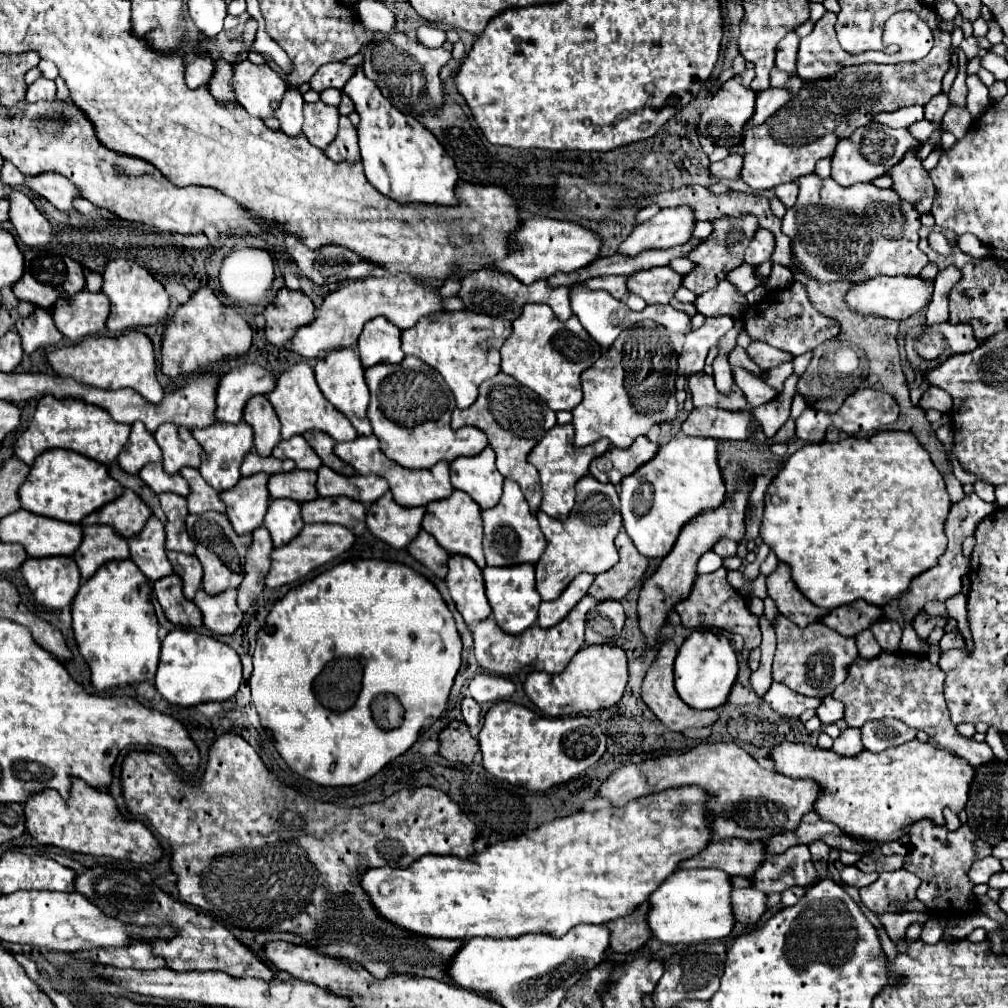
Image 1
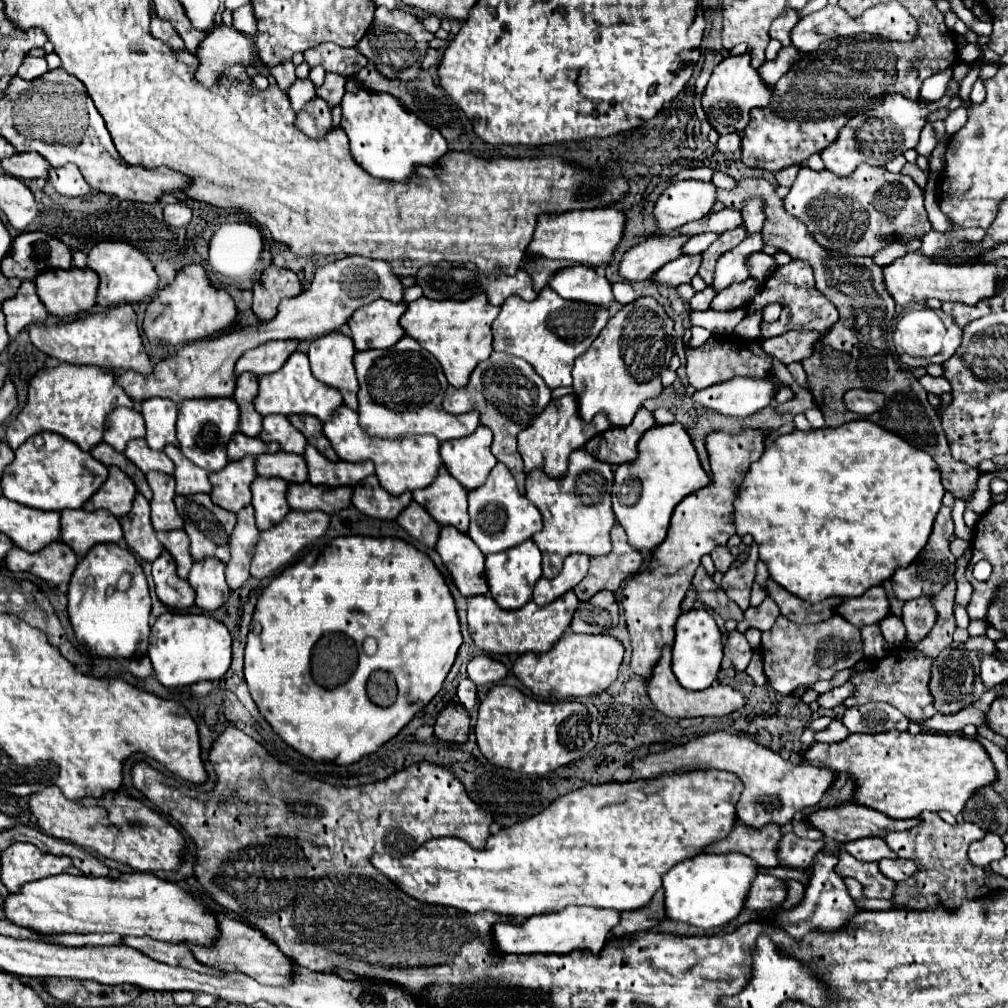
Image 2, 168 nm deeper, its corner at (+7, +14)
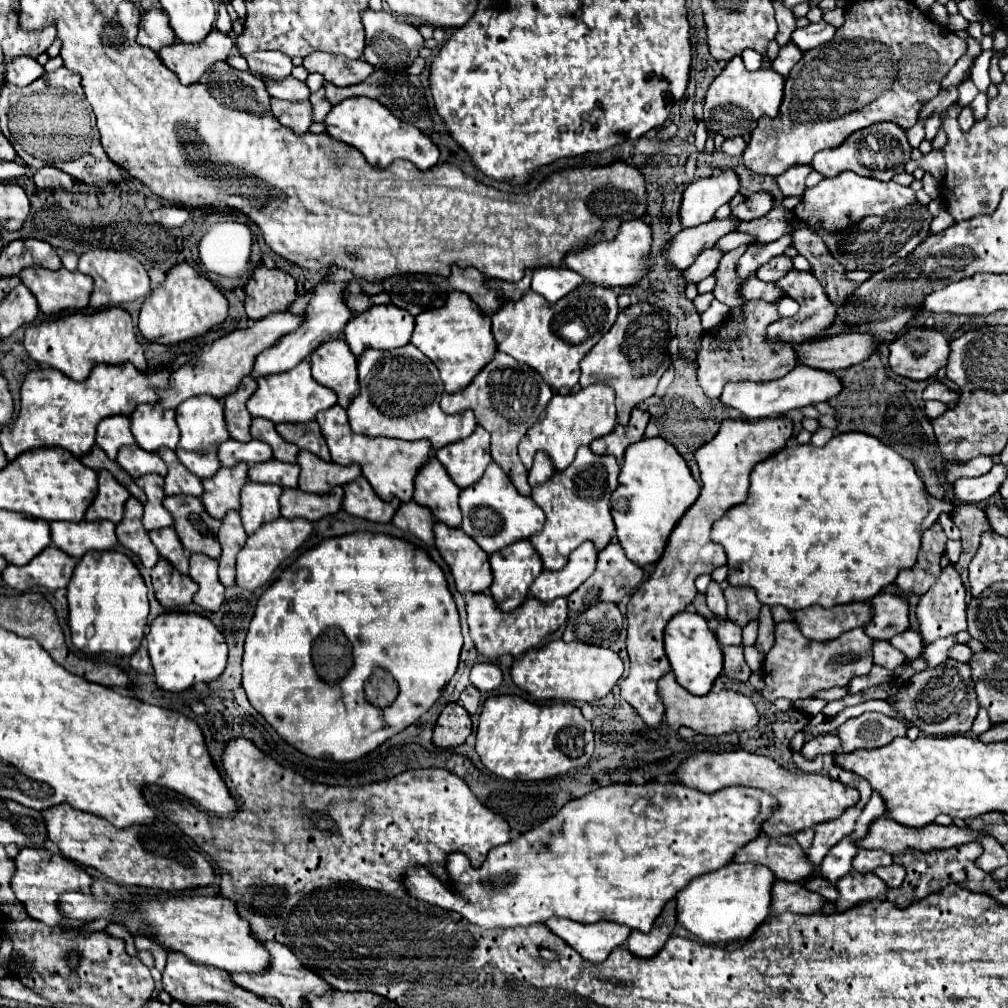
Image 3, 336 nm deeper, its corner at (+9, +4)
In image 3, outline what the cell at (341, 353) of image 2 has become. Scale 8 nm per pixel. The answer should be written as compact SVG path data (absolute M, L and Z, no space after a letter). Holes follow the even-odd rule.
M344 339L324 341L312 355L312 377L330 387L338 395L338 403L346 409L358 395L356 357Z

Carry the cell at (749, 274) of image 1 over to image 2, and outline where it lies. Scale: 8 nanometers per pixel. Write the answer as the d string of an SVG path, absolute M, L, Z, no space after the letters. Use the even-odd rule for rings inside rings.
M762 251L752 253L752 257L746 259L746 267L748 267L750 277L754 277L758 281L766 281L766 277L776 269L774 259Z

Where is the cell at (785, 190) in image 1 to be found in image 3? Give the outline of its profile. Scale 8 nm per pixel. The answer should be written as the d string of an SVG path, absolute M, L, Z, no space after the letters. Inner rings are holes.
M796 165L796 167L790 167L788 171L784 171L784 175L778 175L776 181L782 189L784 195L802 195L806 191L806 185L804 185L804 179L808 177L808 173L812 171L810 165Z

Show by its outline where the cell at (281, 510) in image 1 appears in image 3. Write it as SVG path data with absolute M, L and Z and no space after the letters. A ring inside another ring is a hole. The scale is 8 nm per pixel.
M248 481L242 487L240 497L240 517L246 533L254 533L260 525L280 517L280 499L282 487L276 485L264 485L264 483L252 483Z

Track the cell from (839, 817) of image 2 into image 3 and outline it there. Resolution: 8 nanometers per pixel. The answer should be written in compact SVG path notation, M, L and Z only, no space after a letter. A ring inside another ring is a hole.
M882 817L878 821L874 821L870 825L870 831L868 835L858 841L858 847L860 849L882 849L882 851L888 851L890 855L900 855L904 853L906 849L912 849L912 851L932 851L932 849L948 849L948 847L956 847L956 845L962 845L962 843L970 843L970 841L980 841L984 835L984 831L974 831L970 827L956 827L956 825L950 825L950 827L942 827L942 825L926 825L922 829L912 829L912 827L904 827L900 823L896 823L894 819L888 819L888 817Z

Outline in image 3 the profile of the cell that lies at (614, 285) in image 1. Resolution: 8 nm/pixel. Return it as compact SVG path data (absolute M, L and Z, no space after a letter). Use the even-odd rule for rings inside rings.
M730 215L726 219L712 219L710 223L702 223L692 229L682 229L666 245L664 257L668 261L668 267L688 269L694 263L696 255L700 255L700 251L714 247L720 237L736 231L736 223L740 223L740 219L736 219L736 215Z

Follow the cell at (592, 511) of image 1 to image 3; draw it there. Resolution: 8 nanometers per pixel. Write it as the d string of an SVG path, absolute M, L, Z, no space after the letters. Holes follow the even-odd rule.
M580 447L574 463L564 471L556 471L552 463L548 463L548 457L536 455L528 483L532 487L532 499L546 513L546 523L530 541L546 569L562 569L570 553L584 541L592 541L596 549L604 549L616 537L614 519L610 515L610 495L618 487L618 473L620 463L612 459L612 455L592 455L590 447Z

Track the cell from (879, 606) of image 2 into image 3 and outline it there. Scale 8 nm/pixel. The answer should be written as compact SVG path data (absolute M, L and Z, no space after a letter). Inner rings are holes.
M878 593L872 599L874 607L874 619L864 627L872 639L890 641L900 631L906 631L910 627L908 619L908 599L892 593Z

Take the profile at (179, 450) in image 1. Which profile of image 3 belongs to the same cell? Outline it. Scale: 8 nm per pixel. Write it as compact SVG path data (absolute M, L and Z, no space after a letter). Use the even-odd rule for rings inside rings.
M160 403L136 407L130 415L130 427L136 443L146 451L158 451L160 447L174 449L178 445L174 409L164 409Z

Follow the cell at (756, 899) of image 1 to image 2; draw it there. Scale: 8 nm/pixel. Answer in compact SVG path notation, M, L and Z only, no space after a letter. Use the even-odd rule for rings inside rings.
M756 875L750 885L750 895L746 895L746 909L764 911L778 907L786 897L786 887L772 875Z

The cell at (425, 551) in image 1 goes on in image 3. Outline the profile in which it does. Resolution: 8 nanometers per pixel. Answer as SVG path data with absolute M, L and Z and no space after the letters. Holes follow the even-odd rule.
M410 499L408 503L400 503L392 523L396 527L400 527L402 531L414 533L416 537L420 537L428 545L434 543L434 533L432 533L434 517L424 505L418 505L414 499Z

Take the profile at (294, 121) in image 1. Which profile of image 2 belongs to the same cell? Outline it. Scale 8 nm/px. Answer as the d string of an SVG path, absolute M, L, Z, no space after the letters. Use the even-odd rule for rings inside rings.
M290 61L278 65L278 67L272 67L270 69L270 75L276 79L278 87L284 89L284 93L288 93L290 85L296 81L296 75L294 75L294 65Z

